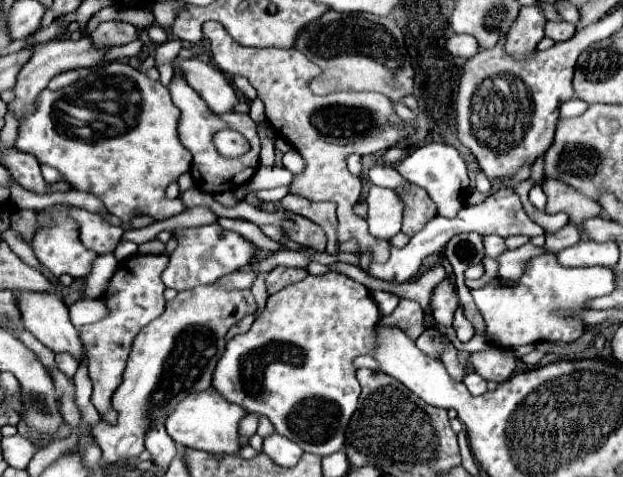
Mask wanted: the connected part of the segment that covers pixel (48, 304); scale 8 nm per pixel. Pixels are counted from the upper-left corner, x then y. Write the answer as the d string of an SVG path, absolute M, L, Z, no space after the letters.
M19 293L19 309L23 315L23 325L27 331L31 331L45 347L49 347L53 353L69 353L77 361L83 359L85 349L79 339L77 329L69 321L67 307L55 293Z

